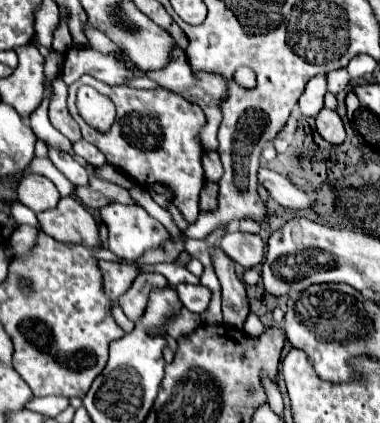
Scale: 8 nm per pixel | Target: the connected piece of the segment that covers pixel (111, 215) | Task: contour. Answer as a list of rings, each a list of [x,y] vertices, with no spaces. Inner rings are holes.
[[[110,203],[108,207],[100,209],[100,221],[108,227],[108,233],[110,233],[110,251],[116,253],[122,259],[140,259],[146,251],[158,249],[160,245],[164,245],[170,239],[170,235],[164,229],[164,225],[158,223],[154,217],[150,217],[138,205]]]

